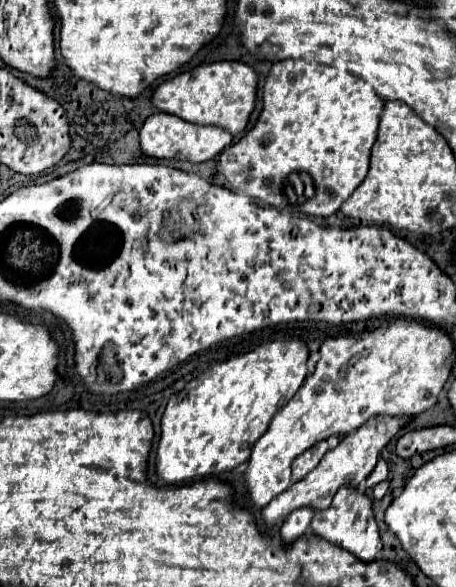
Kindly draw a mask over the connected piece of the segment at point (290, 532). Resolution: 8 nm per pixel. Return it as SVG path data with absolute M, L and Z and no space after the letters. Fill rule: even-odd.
M298 509L294 513L290 513L292 517L284 521L284 525L280 527L280 537L282 537L282 543L290 545L294 543L296 539L300 539L304 533L308 533L310 529L310 521L314 517L314 511L312 509Z

